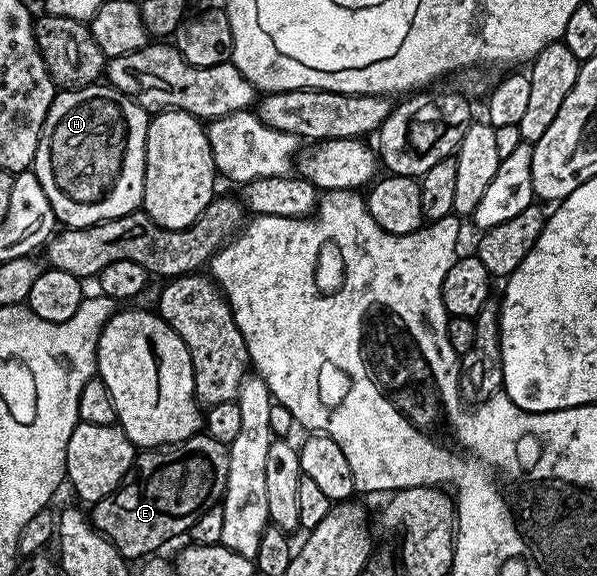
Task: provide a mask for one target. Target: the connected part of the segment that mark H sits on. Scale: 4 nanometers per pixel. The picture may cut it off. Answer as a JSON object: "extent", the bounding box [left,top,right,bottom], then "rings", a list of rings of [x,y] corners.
{"extent":[33,85,148,228],"rings":[[[110,85],[56,94],[43,122],[33,170],[64,228],[97,225],[142,208],[148,122],[148,112]]]}

